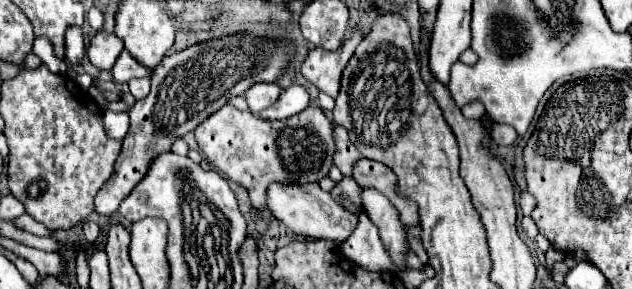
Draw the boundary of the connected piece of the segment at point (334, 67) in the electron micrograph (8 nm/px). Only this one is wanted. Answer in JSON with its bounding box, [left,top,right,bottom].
[302,24,362,96]

